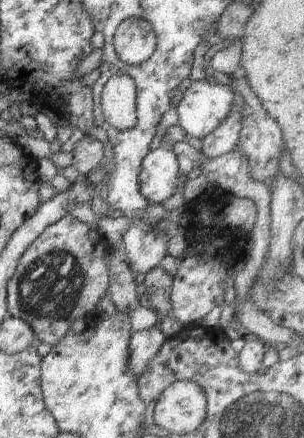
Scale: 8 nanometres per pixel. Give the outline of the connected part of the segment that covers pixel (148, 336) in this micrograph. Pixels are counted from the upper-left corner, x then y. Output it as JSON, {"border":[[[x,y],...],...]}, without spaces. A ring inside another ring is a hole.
{"border":[[[158,323],[153,324],[149,329],[132,333],[128,366],[137,377],[143,370],[147,369],[151,359],[160,353],[165,340],[166,337],[159,329]]]}

